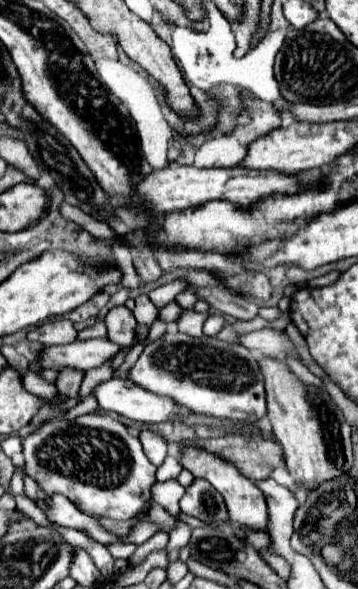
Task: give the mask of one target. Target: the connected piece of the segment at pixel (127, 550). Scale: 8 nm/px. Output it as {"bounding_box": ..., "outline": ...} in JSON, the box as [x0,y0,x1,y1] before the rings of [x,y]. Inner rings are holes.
{"bounding_box":[107,543,137,560],"outline":[[[115,543],[112,545],[107,545],[107,549],[109,550],[110,554],[115,558],[115,559],[123,559],[127,560],[129,559],[135,552],[135,547],[137,549],[137,545],[132,543],[128,544],[119,544]]]}

